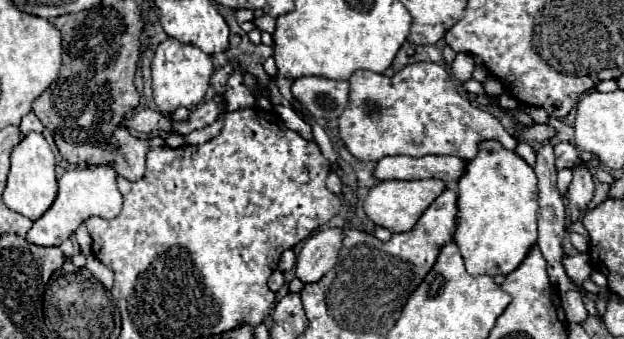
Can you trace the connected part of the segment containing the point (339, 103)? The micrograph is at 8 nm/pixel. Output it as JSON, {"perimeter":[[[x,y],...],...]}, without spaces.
{"perimeter":[[[304,76],[294,80],[292,94],[314,118],[338,118],[348,104],[350,84],[346,80],[328,80],[320,76]]]}

